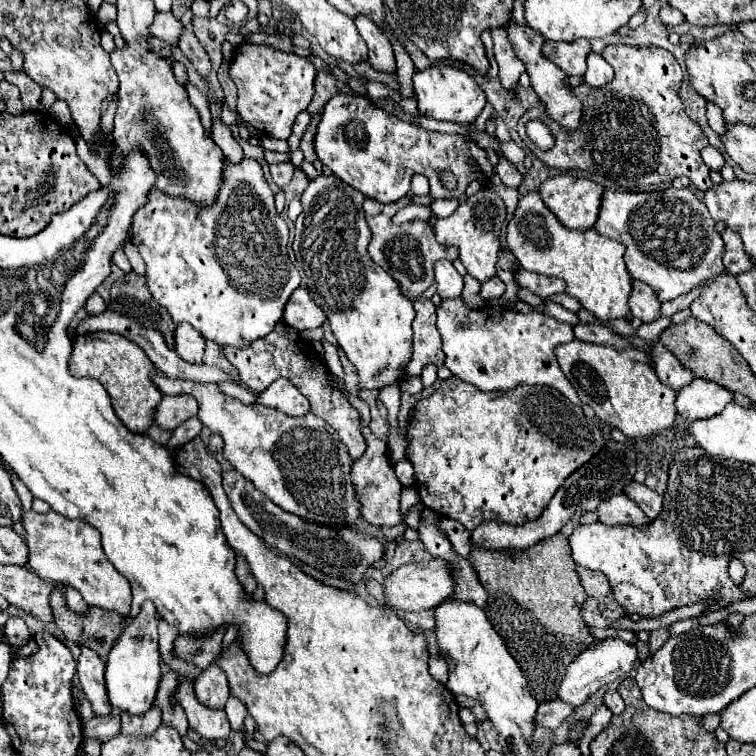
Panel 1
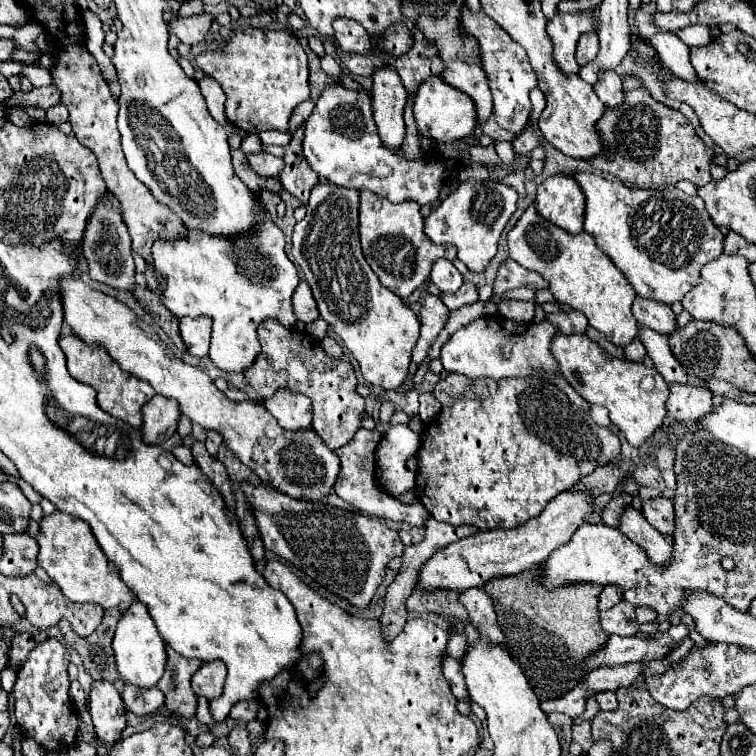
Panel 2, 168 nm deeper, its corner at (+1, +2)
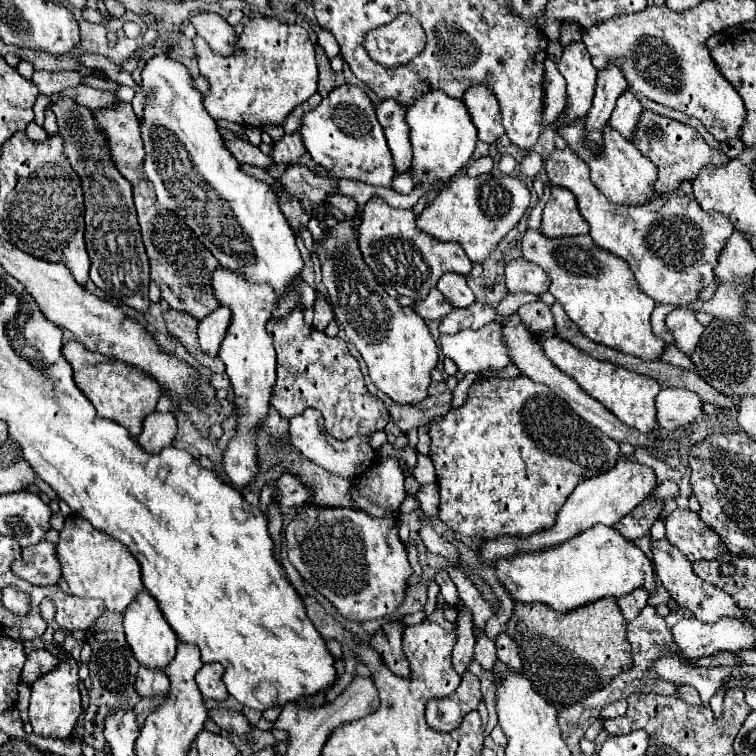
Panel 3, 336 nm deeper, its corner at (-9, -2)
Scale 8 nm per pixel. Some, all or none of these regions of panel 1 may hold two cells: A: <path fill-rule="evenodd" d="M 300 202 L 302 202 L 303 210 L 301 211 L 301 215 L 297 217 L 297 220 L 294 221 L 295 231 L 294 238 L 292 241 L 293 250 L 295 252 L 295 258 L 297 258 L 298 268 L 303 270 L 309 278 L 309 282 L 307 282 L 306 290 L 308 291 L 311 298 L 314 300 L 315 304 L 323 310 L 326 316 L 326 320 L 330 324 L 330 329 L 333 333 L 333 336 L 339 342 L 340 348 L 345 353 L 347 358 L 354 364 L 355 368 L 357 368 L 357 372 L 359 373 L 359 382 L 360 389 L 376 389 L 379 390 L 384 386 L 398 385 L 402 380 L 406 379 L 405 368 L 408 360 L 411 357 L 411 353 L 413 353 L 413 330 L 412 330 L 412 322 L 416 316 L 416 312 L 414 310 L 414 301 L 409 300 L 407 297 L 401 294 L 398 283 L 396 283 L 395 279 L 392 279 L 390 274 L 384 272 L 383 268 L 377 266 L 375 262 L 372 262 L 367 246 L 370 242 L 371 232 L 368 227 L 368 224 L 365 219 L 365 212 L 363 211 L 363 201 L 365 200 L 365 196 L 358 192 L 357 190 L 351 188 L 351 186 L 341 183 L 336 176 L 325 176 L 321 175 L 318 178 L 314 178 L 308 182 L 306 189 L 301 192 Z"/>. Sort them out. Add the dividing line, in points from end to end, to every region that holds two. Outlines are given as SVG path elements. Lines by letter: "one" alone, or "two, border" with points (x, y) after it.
A: one

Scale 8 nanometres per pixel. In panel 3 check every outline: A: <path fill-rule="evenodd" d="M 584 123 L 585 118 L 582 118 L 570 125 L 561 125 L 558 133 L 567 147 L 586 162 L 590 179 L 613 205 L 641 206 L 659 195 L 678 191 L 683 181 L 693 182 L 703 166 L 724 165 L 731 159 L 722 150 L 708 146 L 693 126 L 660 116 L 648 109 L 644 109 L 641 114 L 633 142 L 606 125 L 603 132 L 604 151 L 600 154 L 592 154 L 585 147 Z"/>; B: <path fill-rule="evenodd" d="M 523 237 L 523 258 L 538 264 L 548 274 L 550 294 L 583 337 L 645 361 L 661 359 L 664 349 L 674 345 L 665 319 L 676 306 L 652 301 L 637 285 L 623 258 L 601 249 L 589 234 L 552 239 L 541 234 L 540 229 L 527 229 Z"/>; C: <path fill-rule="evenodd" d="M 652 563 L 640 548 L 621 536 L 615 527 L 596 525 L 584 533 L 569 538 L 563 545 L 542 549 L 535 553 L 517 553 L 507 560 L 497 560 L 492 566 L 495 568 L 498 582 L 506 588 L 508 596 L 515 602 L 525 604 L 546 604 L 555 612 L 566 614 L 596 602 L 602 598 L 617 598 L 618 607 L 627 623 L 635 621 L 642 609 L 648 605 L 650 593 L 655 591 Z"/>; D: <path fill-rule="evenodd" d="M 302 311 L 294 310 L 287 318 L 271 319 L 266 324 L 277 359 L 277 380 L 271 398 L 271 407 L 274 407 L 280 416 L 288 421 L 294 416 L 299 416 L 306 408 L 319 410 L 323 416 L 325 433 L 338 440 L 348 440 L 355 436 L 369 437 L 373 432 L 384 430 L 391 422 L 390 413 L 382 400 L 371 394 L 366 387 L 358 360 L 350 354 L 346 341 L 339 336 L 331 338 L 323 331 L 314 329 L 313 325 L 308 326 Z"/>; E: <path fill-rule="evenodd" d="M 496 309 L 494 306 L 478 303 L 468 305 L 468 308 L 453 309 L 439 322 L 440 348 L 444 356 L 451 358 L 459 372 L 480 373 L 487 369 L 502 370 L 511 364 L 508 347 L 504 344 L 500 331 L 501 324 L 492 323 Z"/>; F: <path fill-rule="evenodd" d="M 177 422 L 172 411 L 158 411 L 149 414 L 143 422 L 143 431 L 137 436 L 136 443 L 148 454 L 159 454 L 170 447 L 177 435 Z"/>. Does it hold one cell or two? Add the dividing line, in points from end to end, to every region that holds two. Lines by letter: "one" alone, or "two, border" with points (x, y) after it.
A: two, border (632, 143), (654, 165), (656, 179), (653, 187), (659, 194)
B: two, border (656, 304), (651, 311), (650, 326), (669, 346)
C: two, border (649, 593), (645, 588), (639, 587), (620, 595), (617, 599)
D: one
E: two, border (491, 323), (487, 323), (478, 329), (461, 329), (455, 333), (440, 334)
F: one

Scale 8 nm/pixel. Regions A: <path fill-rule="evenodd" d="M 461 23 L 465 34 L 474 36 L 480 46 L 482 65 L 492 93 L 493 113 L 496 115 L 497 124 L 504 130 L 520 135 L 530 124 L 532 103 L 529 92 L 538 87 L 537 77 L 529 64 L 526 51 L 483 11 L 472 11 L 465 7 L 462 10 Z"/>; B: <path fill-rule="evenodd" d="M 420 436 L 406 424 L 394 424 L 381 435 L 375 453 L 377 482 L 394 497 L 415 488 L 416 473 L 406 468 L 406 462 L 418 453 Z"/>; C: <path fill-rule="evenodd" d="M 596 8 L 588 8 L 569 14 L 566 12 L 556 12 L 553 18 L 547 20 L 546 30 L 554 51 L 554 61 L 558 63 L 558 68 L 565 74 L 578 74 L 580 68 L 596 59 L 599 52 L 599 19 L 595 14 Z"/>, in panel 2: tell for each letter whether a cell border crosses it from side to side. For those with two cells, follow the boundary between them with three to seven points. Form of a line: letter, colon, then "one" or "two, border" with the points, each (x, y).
A: one
B: one
C: two, border (596, 31), (586, 32), (577, 40), (574, 57), (575, 61), (581, 66)

